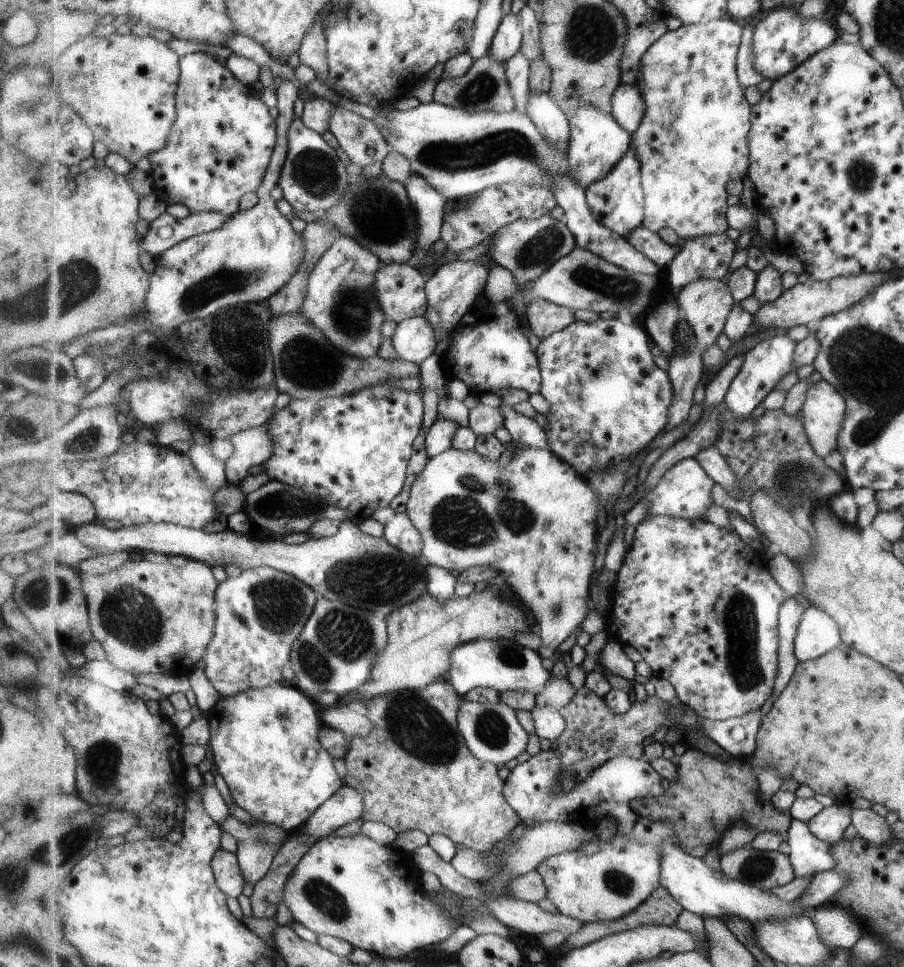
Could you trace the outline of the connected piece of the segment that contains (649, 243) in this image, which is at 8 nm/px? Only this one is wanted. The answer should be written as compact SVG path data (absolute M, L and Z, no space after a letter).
M639 227L636 231L633 231L627 240L645 253L653 262L656 262L661 269L667 270L670 264L675 260L675 257L682 249L678 244L672 245L665 242L659 233L646 229L645 227Z

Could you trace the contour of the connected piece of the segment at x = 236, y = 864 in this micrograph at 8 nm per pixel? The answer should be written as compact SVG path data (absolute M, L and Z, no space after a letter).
M220 849L212 860L212 867L219 888L228 897L239 898L243 894L246 880L236 853Z

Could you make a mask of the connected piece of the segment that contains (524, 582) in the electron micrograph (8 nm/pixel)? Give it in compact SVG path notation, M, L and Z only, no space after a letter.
M451 447L448 451L442 452L439 456L432 458L425 467L425 470L417 477L416 483L412 486L410 499L408 502L407 516L411 518L412 523L421 533L424 545L422 558L431 565L437 565L449 570L464 571L474 566L490 566L501 570L503 574L513 574L511 578L506 578L509 584L515 588L519 594L521 602L529 606L536 614L540 624L540 647L537 649L544 658L549 658L557 652L557 646L567 640L577 628L583 624L587 614L593 608L591 596L589 596L589 584L591 584L591 574L595 570L595 552L597 552L597 536L601 530L598 524L600 514L600 493L598 493L593 484L587 480L576 468L562 459L559 455L543 449L527 447L520 450L508 465L502 465L499 461L486 459L475 449L462 451Z

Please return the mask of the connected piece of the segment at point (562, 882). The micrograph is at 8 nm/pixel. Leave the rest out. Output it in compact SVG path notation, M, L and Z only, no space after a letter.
M615 834L609 842L587 843L580 849L545 859L536 869L544 876L548 898L557 910L582 920L585 925L597 921L612 921L633 912L657 887L661 886L664 853L655 845L642 845L632 837Z

